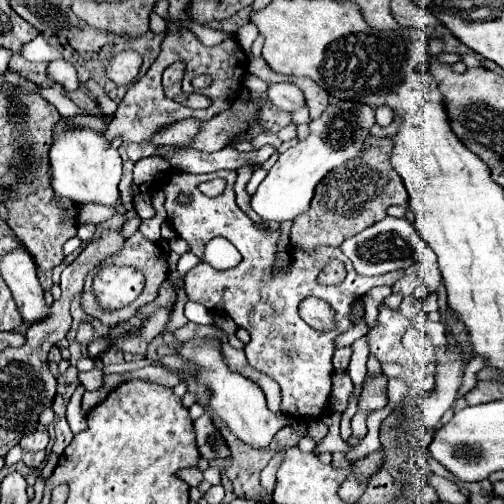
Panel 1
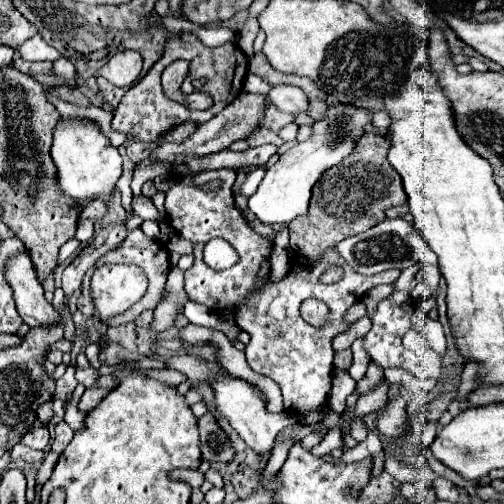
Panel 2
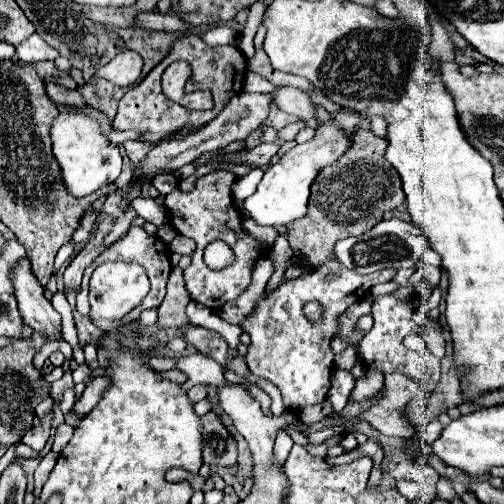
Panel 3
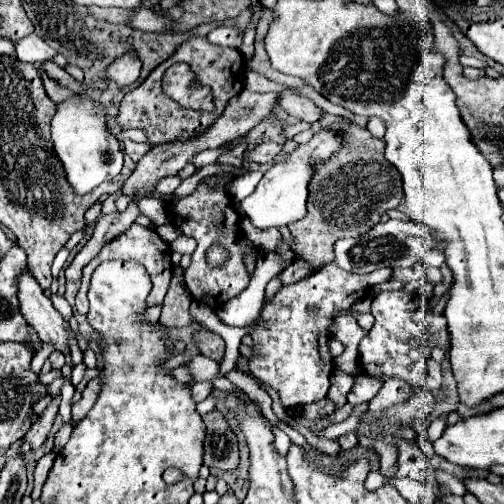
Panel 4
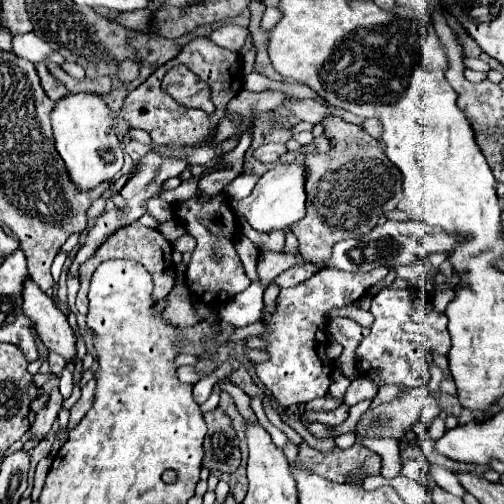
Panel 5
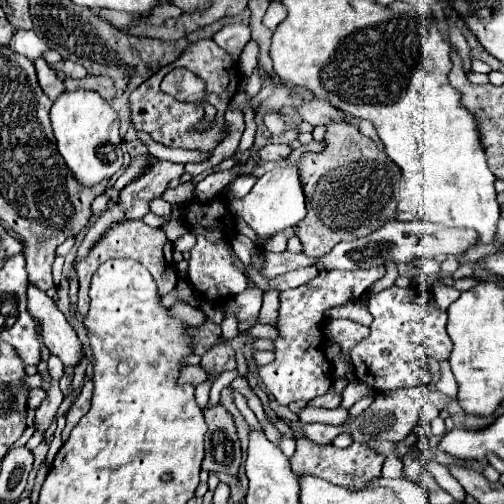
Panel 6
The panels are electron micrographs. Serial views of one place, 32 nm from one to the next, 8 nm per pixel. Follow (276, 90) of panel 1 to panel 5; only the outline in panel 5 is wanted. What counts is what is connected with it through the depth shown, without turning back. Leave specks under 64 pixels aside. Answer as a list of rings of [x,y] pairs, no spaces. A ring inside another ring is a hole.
[[[290,100],[286,104],[294,116],[298,116],[304,122],[310,124],[320,124],[322,120],[326,120],[328,116],[332,116],[332,112],[328,110],[328,106],[322,100]]]

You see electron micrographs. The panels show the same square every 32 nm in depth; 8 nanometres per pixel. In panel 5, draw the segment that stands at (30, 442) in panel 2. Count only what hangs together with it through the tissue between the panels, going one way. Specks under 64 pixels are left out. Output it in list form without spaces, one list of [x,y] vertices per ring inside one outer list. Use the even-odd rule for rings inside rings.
[[[52,390],[50,400],[46,402],[46,406],[44,406],[40,412],[36,412],[36,420],[34,420],[32,428],[30,428],[32,438],[40,438],[40,440],[42,440],[42,438],[48,434],[52,422],[56,420],[56,416],[58,416],[58,412],[60,412],[62,400],[64,400],[62,394],[60,394],[58,390]]]

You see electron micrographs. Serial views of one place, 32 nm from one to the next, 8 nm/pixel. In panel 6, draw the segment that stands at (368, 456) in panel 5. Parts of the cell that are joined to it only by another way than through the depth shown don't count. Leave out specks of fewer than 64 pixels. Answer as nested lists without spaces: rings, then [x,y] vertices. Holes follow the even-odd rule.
[[[296,440],[296,452],[290,458],[292,464],[292,472],[300,474],[300,476],[318,476],[322,480],[328,480],[336,486],[344,486],[350,490],[360,490],[366,488],[368,482],[380,478],[380,470],[382,470],[382,462],[384,456],[380,452],[376,452],[374,448],[366,446],[366,444],[350,444],[348,448],[340,450],[336,446],[318,446],[312,444],[310,440]]]

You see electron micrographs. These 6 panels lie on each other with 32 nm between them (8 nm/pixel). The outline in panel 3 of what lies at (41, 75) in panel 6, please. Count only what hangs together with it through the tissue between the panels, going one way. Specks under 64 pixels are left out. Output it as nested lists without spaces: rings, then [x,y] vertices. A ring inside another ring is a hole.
[[[46,82],[46,94],[56,104],[86,104],[82,94],[78,90],[68,90],[64,86],[58,86],[54,82]]]

